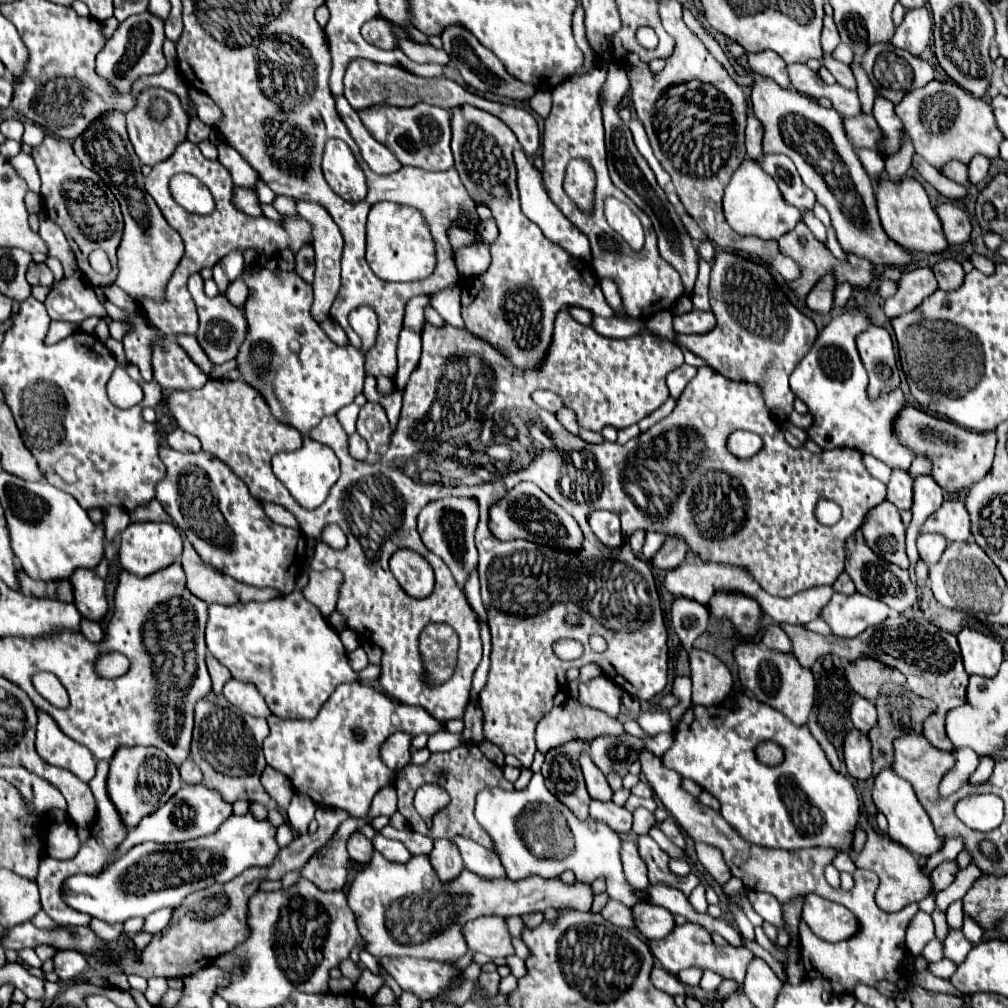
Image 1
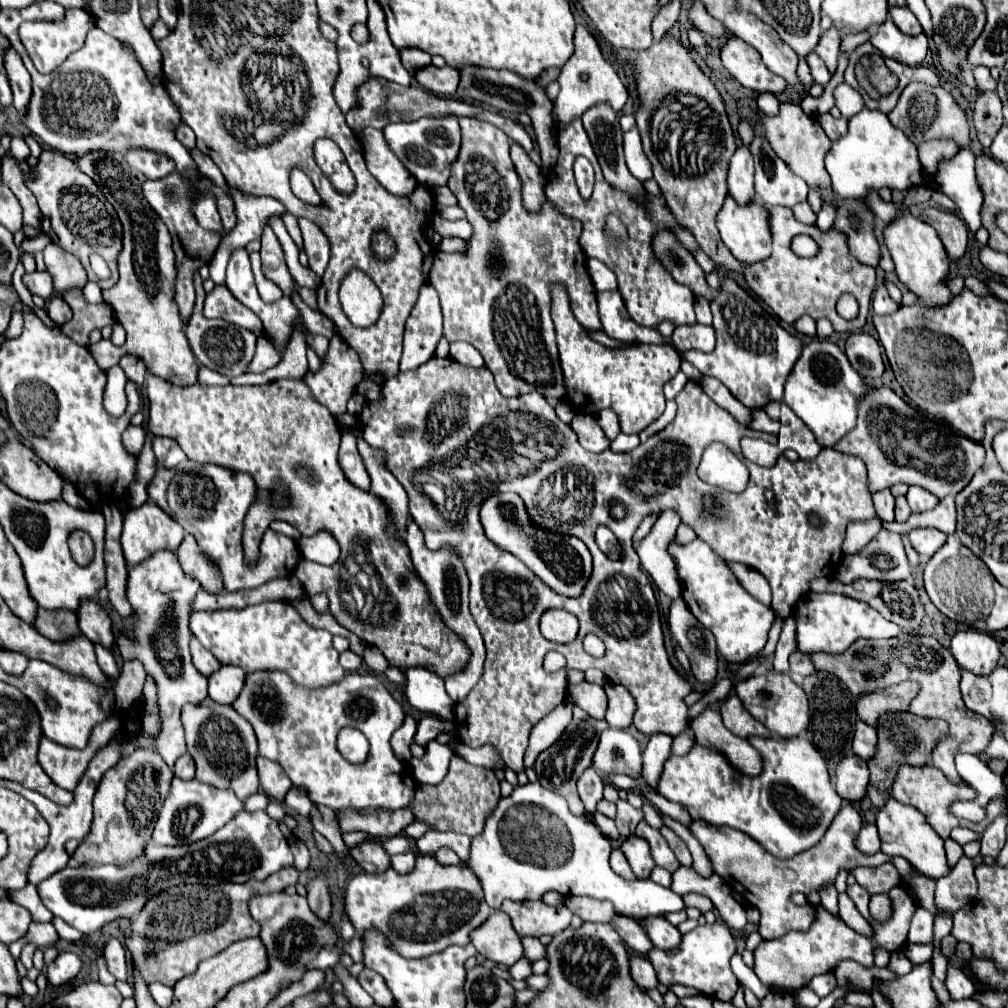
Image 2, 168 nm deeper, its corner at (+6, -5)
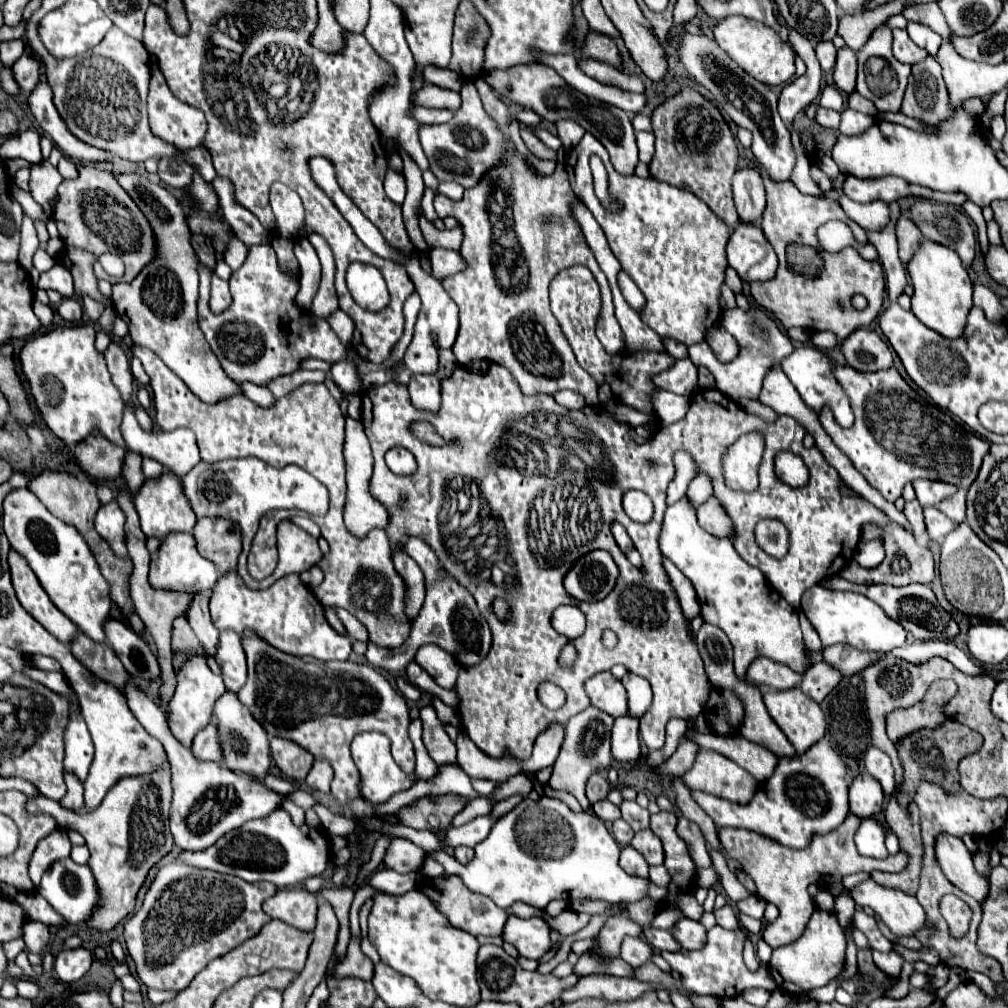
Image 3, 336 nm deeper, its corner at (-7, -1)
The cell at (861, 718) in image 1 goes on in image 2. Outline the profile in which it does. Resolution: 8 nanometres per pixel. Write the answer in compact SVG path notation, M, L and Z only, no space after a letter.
M858 720L858 724L856 724L856 734L854 734L854 742L852 742L854 756L860 756L862 762L872 760L874 754L876 754L876 742L878 742L876 730L874 730L872 726L864 724L862 720Z

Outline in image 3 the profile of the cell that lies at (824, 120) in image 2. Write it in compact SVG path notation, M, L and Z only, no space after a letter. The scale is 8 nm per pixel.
M819 108L815 120L817 120L821 126L825 126L825 128L835 128L835 130L837 130L837 128L839 128L839 122L841 122L841 112Z

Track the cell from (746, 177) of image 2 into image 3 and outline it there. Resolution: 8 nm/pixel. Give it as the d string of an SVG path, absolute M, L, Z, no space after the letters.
M745 166L735 172L733 198L741 222L749 224L761 222L761 214L765 210L765 186L761 174L755 168Z

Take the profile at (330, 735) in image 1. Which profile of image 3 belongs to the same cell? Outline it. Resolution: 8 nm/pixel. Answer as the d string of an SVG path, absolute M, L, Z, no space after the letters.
M247 634L243 638L243 648L247 654L247 666L249 666L249 678L247 684L239 690L239 700L251 710L251 714L257 718L257 722L265 728L269 736L285 738L291 742L297 742L301 748L313 754L315 760L327 760L333 768L333 782L331 782L331 796L335 796L343 806L349 802L361 798L361 780L359 770L349 754L349 744L357 732L365 730L381 730L387 732L391 740L391 754L397 766L405 774L415 772L415 754L413 744L409 738L409 706L403 694L389 684L387 678L383 678L375 668L367 664L355 664L355 662L321 662L317 658L297 658L291 654L283 654L279 650L273 650L265 646L265 642L253 638L253 634Z

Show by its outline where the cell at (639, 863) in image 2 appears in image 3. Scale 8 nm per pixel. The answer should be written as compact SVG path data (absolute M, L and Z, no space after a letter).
M649 828L637 832L633 836L633 840L631 840L631 846L647 860L649 866L663 864L663 846L661 846L661 840Z

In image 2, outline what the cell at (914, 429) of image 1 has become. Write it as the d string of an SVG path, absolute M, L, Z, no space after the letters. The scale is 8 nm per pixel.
M886 386L868 392L868 398L860 402L854 430L850 430L834 450L858 456L866 464L868 490L872 494L904 482L922 486L938 498L956 496L984 464L984 448L980 442L964 438L958 430L942 422L932 422L932 418L918 412Z

